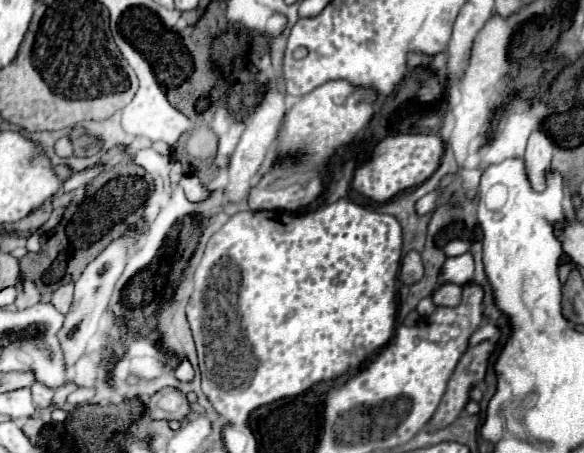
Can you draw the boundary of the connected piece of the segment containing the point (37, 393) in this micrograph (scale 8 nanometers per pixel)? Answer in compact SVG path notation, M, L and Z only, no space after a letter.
M37 382L31 387L31 392L33 401L37 406L46 408L51 404L54 395L53 389L47 388Z

